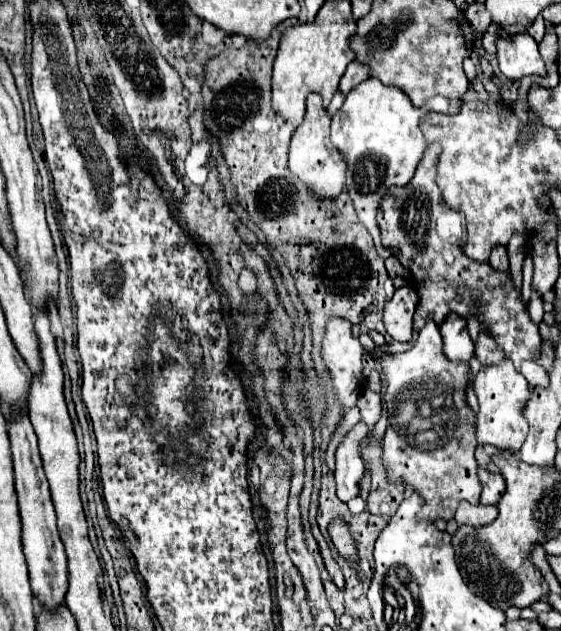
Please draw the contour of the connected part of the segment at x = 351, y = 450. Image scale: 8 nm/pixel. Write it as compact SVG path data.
M360 420L344 438L344 442L336 450L336 484L338 484L338 498L348 502L360 494L360 480L364 476L364 462L360 456L362 440L368 436L368 426Z

